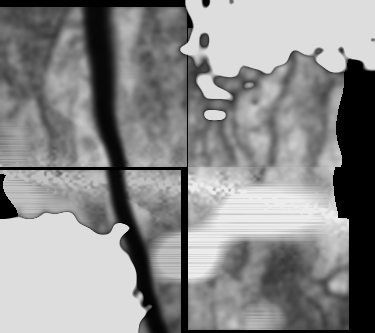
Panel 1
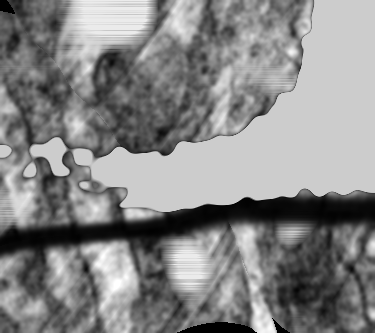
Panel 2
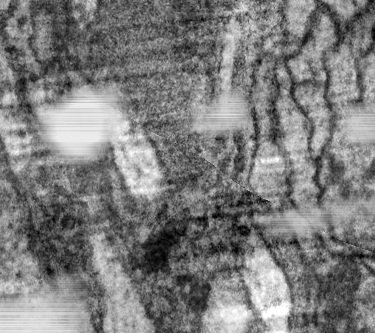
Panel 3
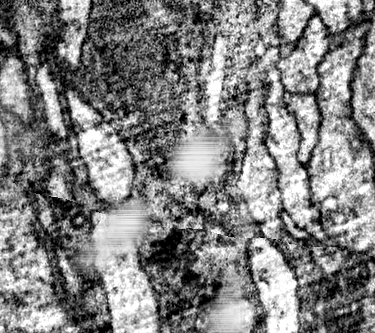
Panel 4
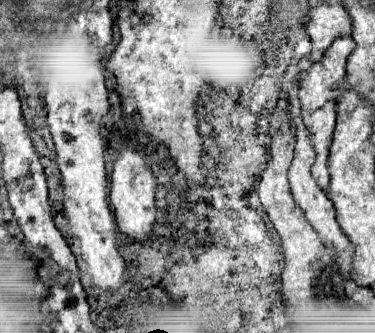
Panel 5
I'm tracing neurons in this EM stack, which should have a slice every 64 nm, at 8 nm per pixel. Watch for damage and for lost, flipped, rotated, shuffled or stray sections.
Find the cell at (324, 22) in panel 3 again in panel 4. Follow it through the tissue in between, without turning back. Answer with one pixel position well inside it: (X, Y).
(300, 70)

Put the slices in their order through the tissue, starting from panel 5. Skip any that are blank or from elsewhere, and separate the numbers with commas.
5, 1, 2, 4, 3

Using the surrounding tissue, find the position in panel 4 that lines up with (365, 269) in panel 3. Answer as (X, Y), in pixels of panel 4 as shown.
(374, 266)

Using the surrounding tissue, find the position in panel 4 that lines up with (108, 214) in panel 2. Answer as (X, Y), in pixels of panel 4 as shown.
(75, 172)

